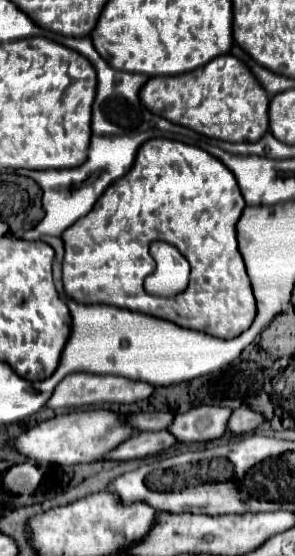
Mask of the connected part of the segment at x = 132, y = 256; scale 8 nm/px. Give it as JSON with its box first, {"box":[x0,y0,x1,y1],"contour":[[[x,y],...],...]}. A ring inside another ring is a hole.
{"box":[63,138,255,338],"contour":[[[167,138],[147,140],[131,166],[131,170],[113,182],[103,196],[97,200],[93,210],[79,218],[73,226],[63,232],[65,242],[65,258],[63,258],[63,286],[65,292],[77,302],[103,302],[119,308],[151,314],[155,318],[171,320],[187,328],[203,330],[217,338],[235,338],[243,334],[253,318],[255,318],[255,298],[251,292],[251,284],[245,272],[243,258],[237,248],[237,232],[235,224],[245,208],[243,196],[239,194],[239,186],[235,176],[211,154],[197,146],[189,146],[183,142]],[[151,240],[165,240],[179,248],[179,252],[191,264],[191,282],[189,282],[189,298],[181,302],[187,310],[179,310],[177,298],[159,298],[151,296],[143,290],[143,281],[153,272],[155,262],[149,254]]]}

